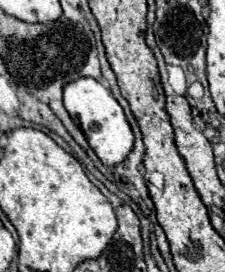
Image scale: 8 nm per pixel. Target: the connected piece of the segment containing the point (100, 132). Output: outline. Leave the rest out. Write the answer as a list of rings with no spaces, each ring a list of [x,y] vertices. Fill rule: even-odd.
[[[92,77],[72,81],[64,87],[64,107],[68,109],[70,117],[80,123],[80,129],[84,131],[90,147],[104,165],[118,165],[120,161],[124,161],[124,157],[128,157],[134,145],[134,133],[126,121],[124,109],[114,99],[108,87]]]

